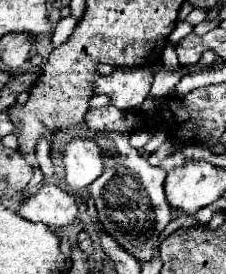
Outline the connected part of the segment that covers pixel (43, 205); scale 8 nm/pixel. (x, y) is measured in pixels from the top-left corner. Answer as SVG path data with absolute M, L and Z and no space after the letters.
M44 182L36 194L20 204L18 214L30 218L30 222L42 222L50 228L60 228L76 220L78 202L76 196L64 192L56 184Z

